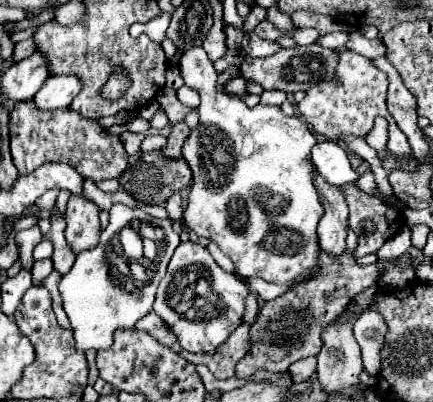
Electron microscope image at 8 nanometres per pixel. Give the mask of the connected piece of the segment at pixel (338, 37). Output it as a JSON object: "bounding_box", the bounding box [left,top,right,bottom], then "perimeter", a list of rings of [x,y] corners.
{"bounding_box":[318,31,348,49],"perimeter":[[[338,31],[338,33],[330,33],[330,35],[324,35],[318,39],[318,45],[326,47],[326,49],[336,49],[336,47],[344,47],[346,45],[346,39],[348,35]]]}

